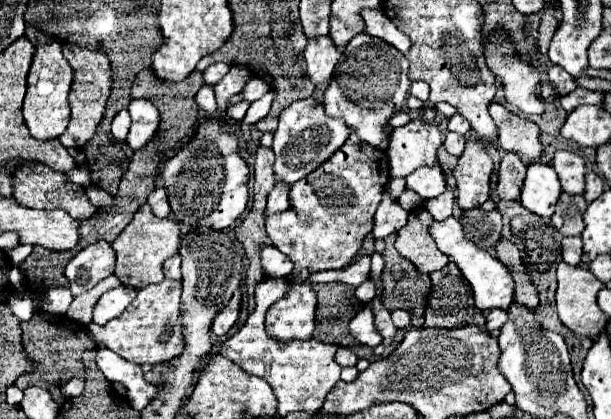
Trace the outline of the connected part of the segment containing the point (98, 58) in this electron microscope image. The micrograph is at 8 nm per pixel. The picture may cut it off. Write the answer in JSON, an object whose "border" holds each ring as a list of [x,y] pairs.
{"border":[[[62,44],[62,50],[64,50],[64,58],[74,68],[74,82],[72,82],[72,90],[70,90],[70,108],[72,108],[70,124],[58,140],[66,148],[80,148],[80,146],[84,146],[84,142],[88,142],[94,136],[94,132],[104,116],[106,100],[108,100],[110,88],[112,88],[112,68],[110,68],[110,60],[104,52],[92,52],[88,48],[80,48],[76,44]]]}

